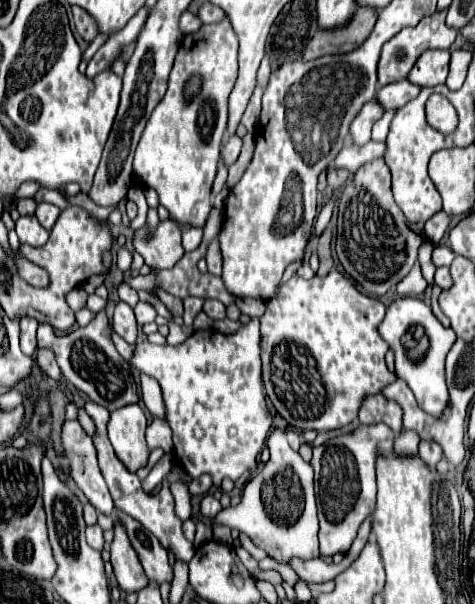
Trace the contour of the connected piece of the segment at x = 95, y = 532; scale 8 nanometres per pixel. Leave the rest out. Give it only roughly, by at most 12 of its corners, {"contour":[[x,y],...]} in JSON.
{"contour":[[100,525],[86,527],[86,541],[102,551],[104,539]]}

